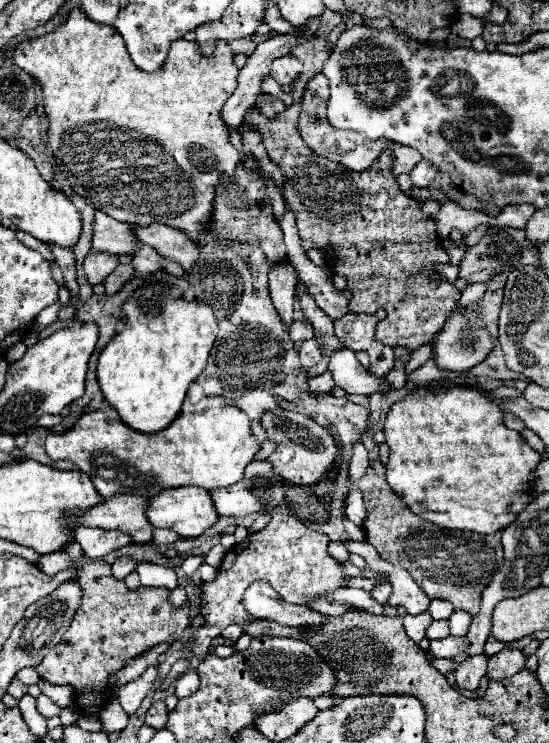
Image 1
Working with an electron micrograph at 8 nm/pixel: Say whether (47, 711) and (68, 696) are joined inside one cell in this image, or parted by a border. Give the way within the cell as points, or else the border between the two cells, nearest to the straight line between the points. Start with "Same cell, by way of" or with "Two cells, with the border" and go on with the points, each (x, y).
Two cells, with the border (42, 694), (47, 695), (52, 701), (54, 701), (54, 703), (56, 703), (56, 705), (58, 705), (58, 707), (61, 707), (62, 709)

